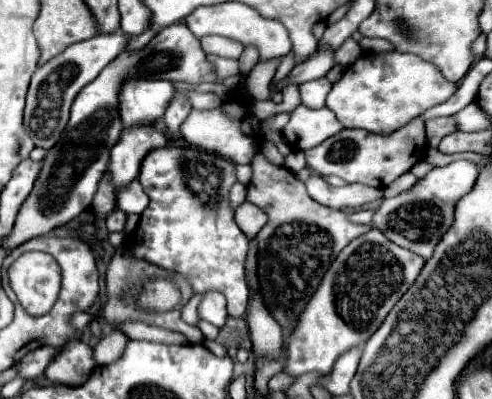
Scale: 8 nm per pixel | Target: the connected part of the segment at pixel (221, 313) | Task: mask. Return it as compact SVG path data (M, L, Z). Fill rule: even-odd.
M207 291L203 293L203 301L199 303L199 317L223 327L227 319L227 309L225 309L225 297L219 291Z

